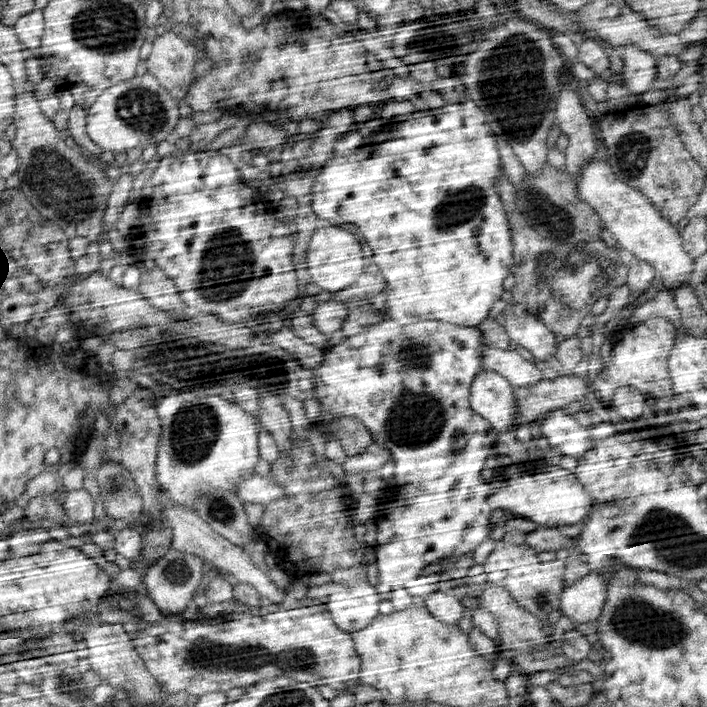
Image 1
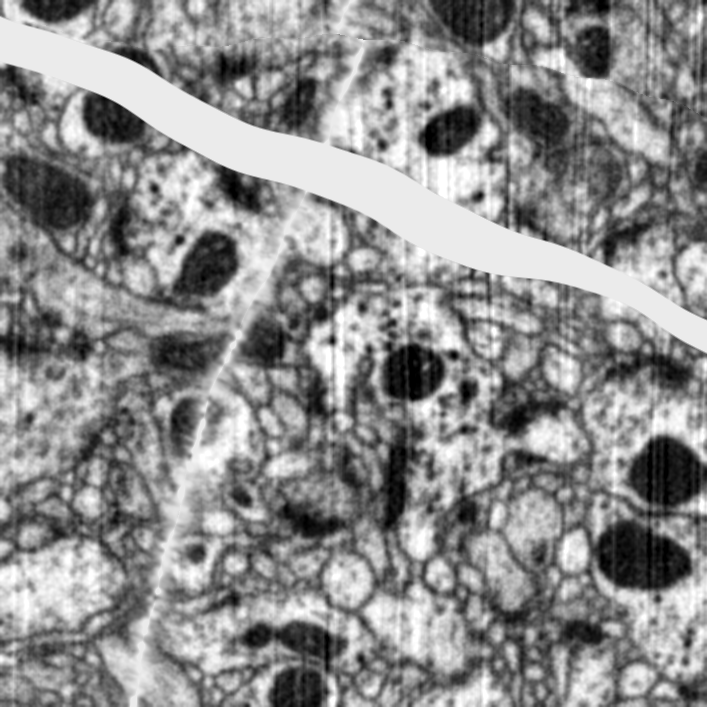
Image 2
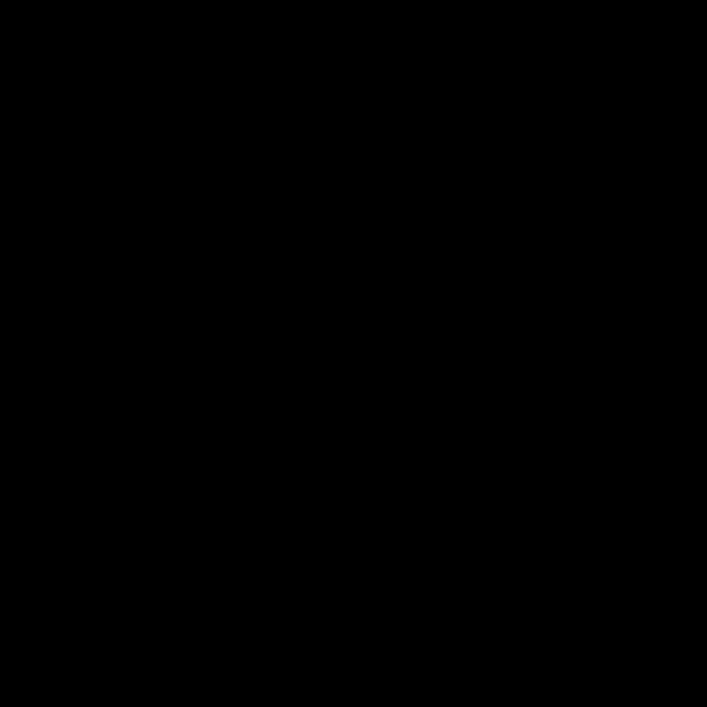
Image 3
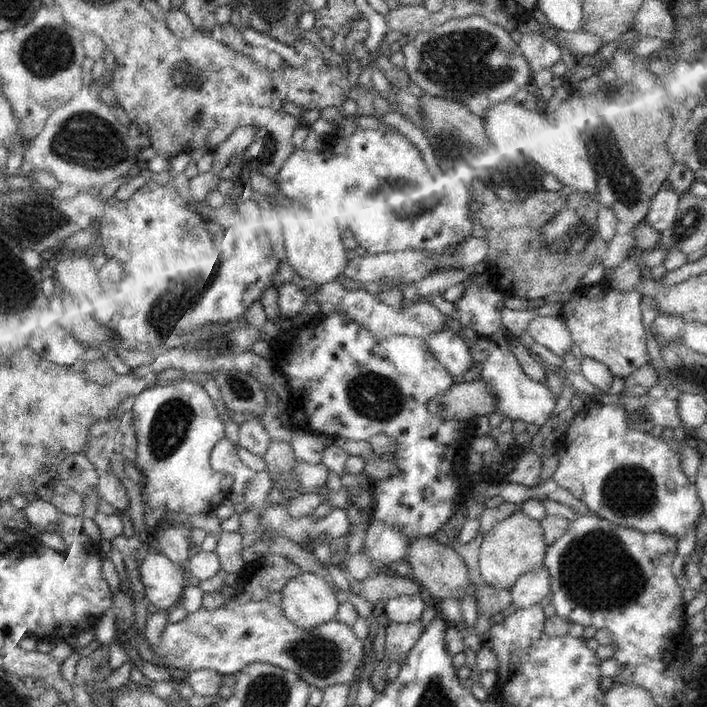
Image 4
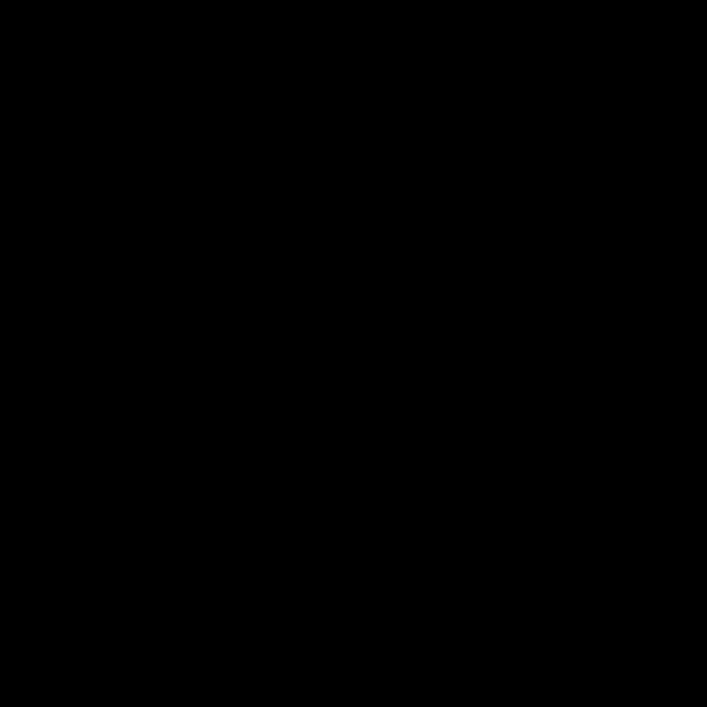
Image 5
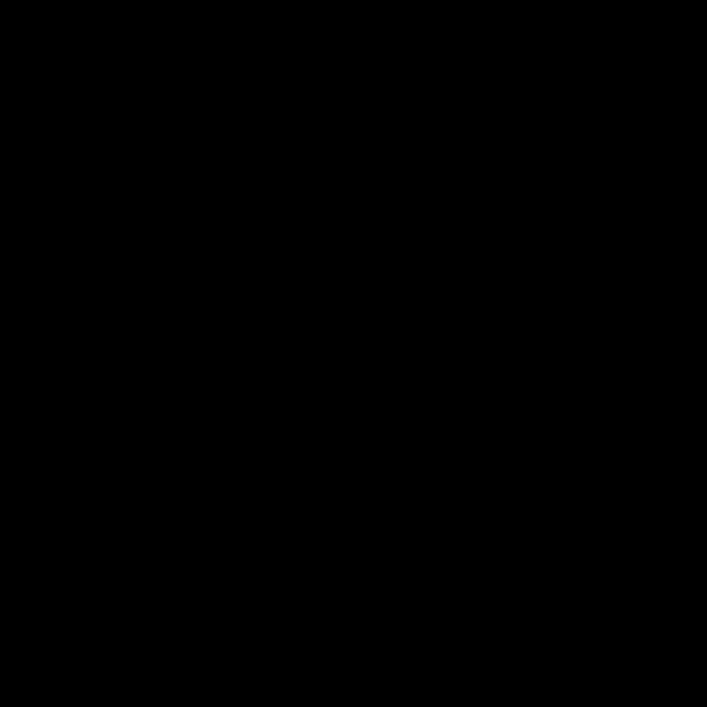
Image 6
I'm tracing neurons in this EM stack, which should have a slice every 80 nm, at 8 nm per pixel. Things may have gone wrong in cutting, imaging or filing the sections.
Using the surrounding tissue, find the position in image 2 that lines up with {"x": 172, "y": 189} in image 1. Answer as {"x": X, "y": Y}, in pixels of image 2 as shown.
{"x": 151, "y": 184}

